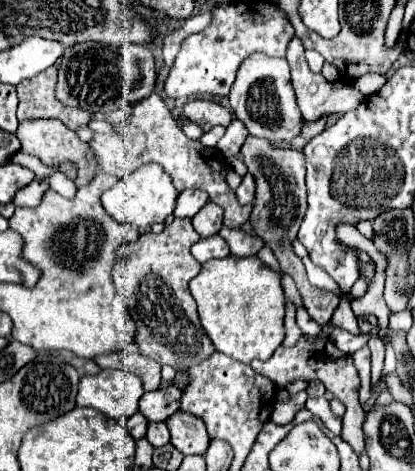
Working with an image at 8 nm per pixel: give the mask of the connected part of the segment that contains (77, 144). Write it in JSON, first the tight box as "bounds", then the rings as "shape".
{"bounds":[16,120,96,186],"shape":[[[24,120],[24,122],[20,122],[16,136],[22,144],[22,152],[38,156],[46,166],[58,168],[58,162],[74,162],[78,166],[76,186],[86,186],[96,176],[96,172],[94,172],[96,168],[92,168],[86,158],[86,154],[90,150],[88,144],[82,142],[74,134],[74,130],[66,130],[66,126],[62,126],[62,122],[58,122],[58,120]]]}

